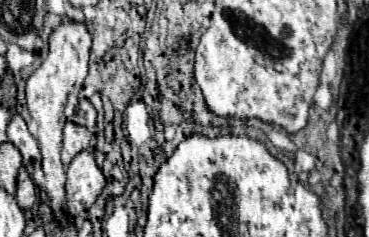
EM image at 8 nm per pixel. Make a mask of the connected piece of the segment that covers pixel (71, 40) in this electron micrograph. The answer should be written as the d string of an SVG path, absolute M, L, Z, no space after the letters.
M68 20L68 22L58 24L48 36L48 56L42 60L40 68L36 68L30 74L26 82L28 110L30 110L32 120L38 124L36 138L40 142L42 170L44 170L42 188L48 192L50 206L58 218L60 218L60 212L64 210L64 182L66 182L66 170L60 162L62 128L78 106L78 92L82 90L82 82L88 74L90 46L92 46L92 38L90 38L86 22Z

